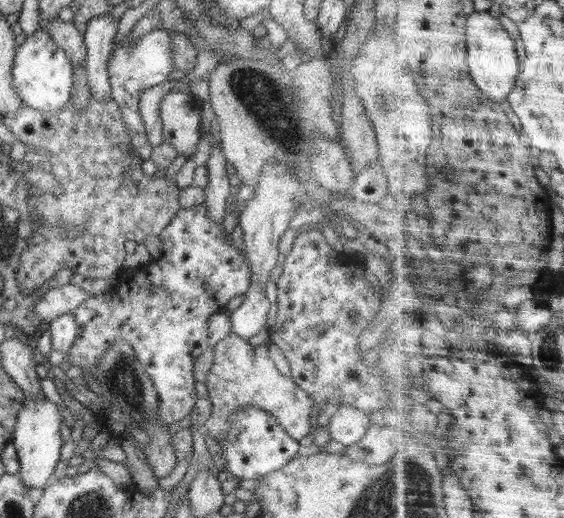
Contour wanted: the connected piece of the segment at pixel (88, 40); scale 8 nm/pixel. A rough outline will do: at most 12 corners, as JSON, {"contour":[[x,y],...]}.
{"contour":[[119,22],[87,25],[86,79],[97,101],[111,98],[109,57]]}

